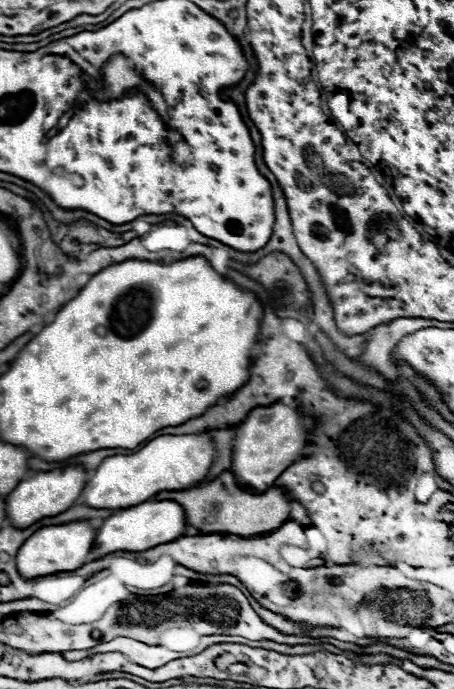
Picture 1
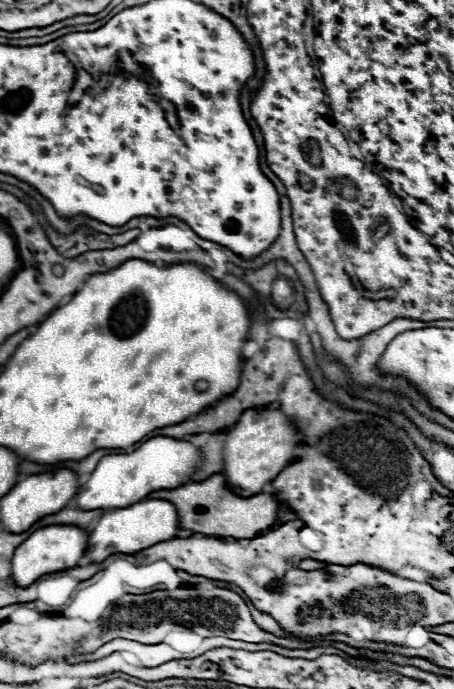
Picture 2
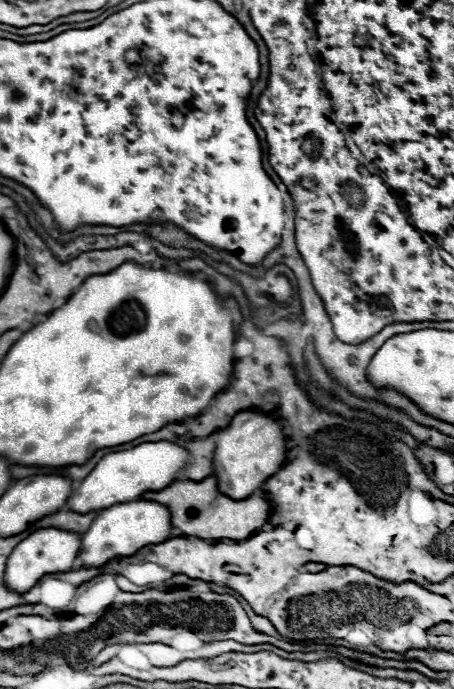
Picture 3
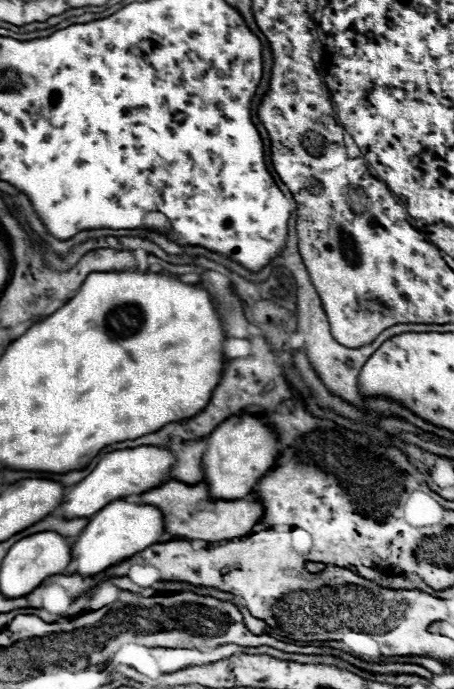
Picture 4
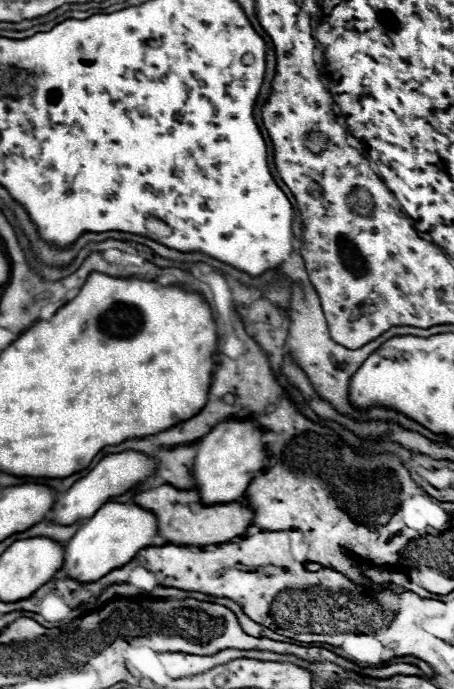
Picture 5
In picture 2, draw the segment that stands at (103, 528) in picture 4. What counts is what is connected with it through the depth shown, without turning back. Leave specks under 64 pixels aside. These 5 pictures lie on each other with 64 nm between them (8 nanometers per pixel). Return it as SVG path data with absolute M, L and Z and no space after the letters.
M142 500L136 502L128 508L116 508L108 510L98 526L90 532L88 538L88 548L86 548L86 558L90 562L102 562L112 554L134 554L144 548L150 548L158 542L166 542L176 538L176 532L180 530L178 526L178 512L172 502L166 500Z

